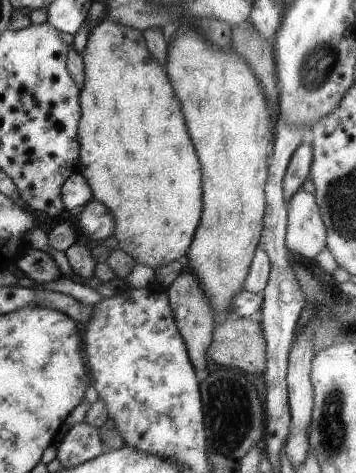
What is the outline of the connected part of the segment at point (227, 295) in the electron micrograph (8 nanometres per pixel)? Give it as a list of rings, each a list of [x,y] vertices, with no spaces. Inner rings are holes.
[[[182,26],[181,28],[177,28],[177,30],[172,34],[170,43],[167,44],[167,65],[165,65],[165,69],[167,69],[167,75],[169,75],[169,81],[171,81],[171,85],[173,85],[173,91],[175,91],[175,97],[177,97],[177,101],[181,103],[181,113],[183,113],[183,121],[185,121],[185,127],[187,127],[187,133],[189,133],[189,139],[191,139],[191,143],[193,143],[193,149],[195,149],[195,153],[197,153],[197,159],[199,159],[199,165],[201,165],[201,181],[200,181],[200,189],[202,190],[202,211],[200,214],[200,219],[197,225],[197,228],[195,229],[190,247],[188,248],[188,251],[186,252],[186,255],[184,259],[182,260],[185,265],[184,271],[168,286],[167,289],[165,289],[165,295],[168,298],[168,305],[177,329],[177,332],[179,333],[179,336],[181,337],[181,340],[184,342],[184,350],[186,351],[186,355],[189,361],[189,364],[191,367],[195,367],[195,369],[203,369],[205,367],[205,361],[208,359],[208,353],[207,349],[209,348],[210,342],[212,341],[212,329],[217,322],[221,322],[222,320],[225,320],[227,317],[229,317],[229,311],[230,311],[230,304],[231,301],[233,300],[233,297],[243,288],[243,283],[245,282],[245,279],[247,278],[248,275],[248,270],[250,267],[250,262],[253,256],[253,253],[256,251],[256,248],[258,247],[258,243],[260,242],[260,232],[262,229],[262,218],[264,215],[264,184],[266,181],[266,168],[268,165],[268,159],[270,155],[270,148],[271,148],[271,141],[273,141],[273,130],[270,130],[269,133],[267,133],[267,125],[271,124],[271,122],[268,121],[268,118],[271,115],[271,111],[268,109],[265,109],[265,103],[263,103],[263,95],[261,95],[261,91],[259,91],[259,87],[257,87],[257,83],[255,83],[255,79],[251,77],[251,73],[249,73],[249,69],[239,61],[239,57],[233,53],[233,50],[231,50],[231,53],[223,53],[221,49],[219,48],[213,48],[208,42],[203,42],[195,33],[194,30],[191,30],[188,26]]]

